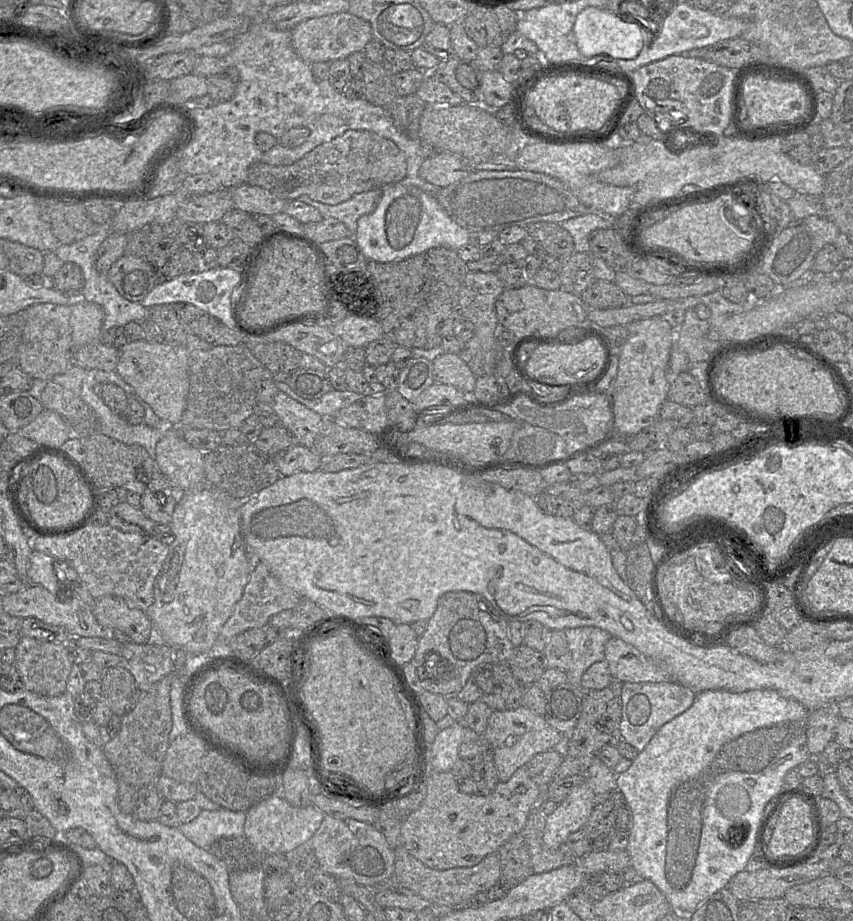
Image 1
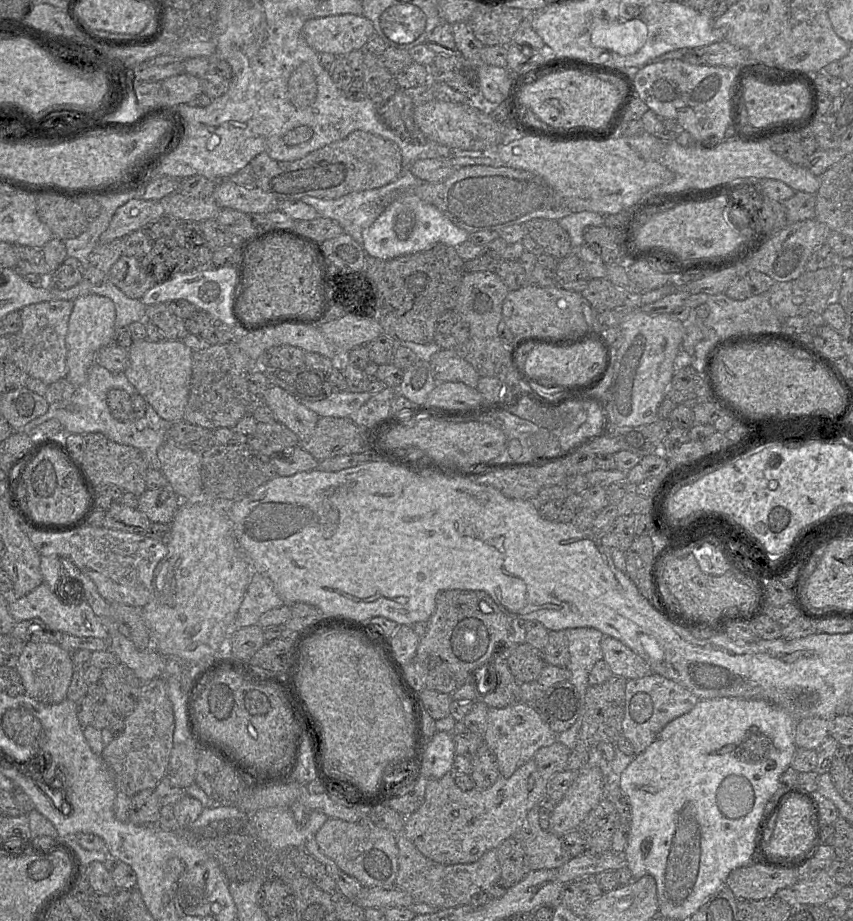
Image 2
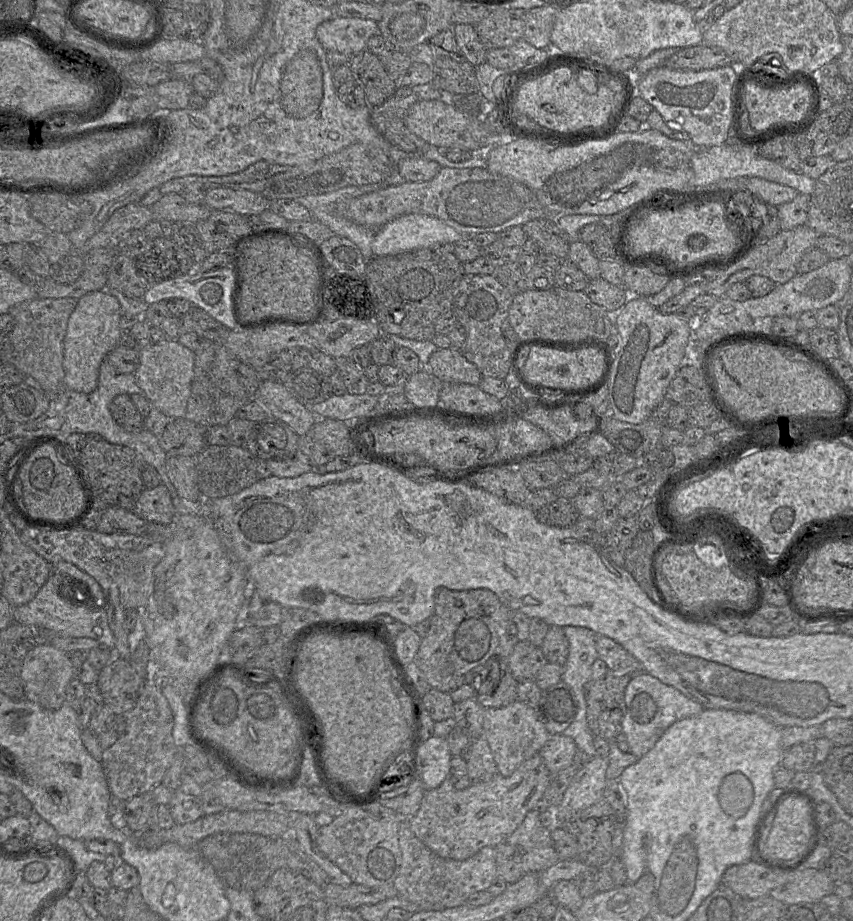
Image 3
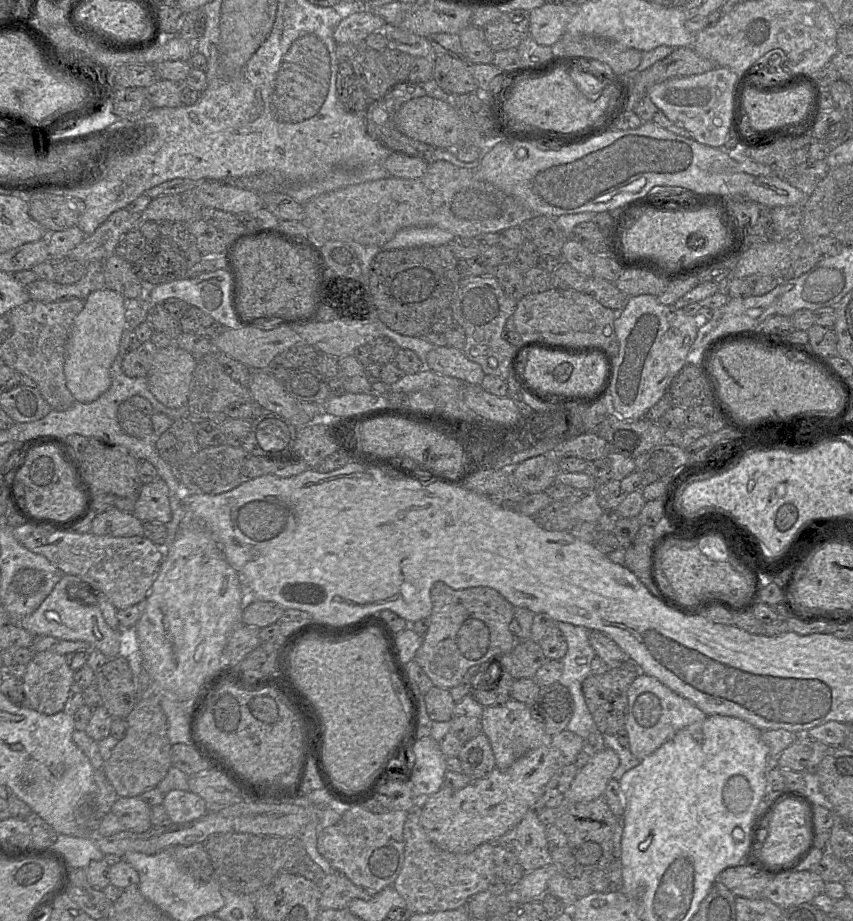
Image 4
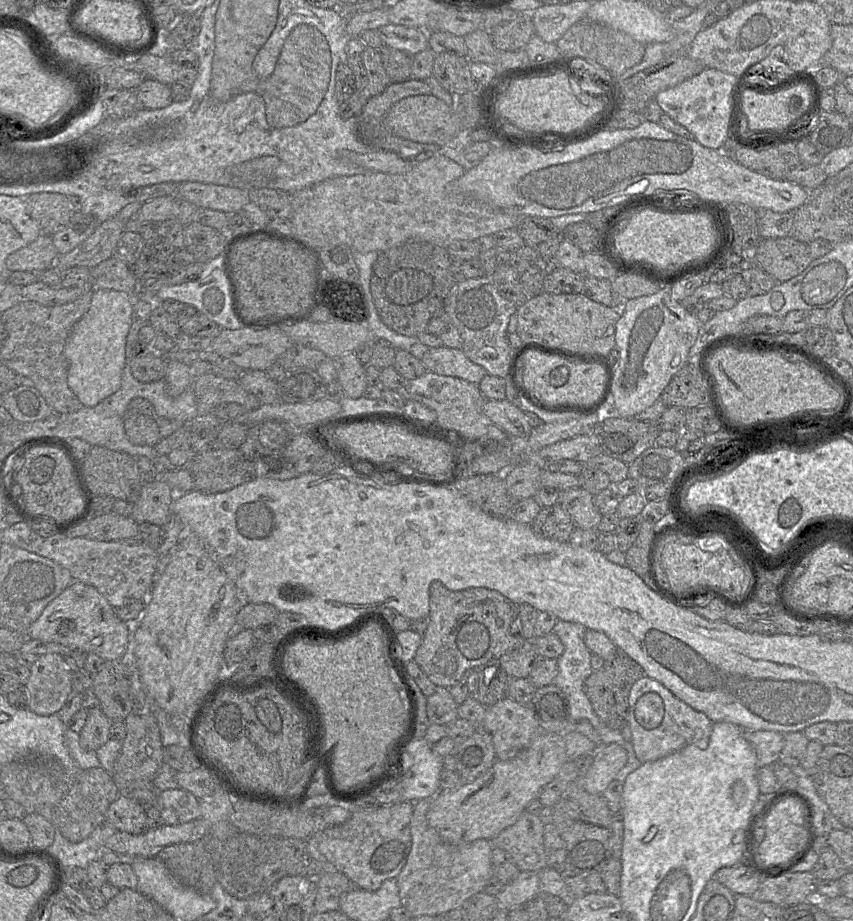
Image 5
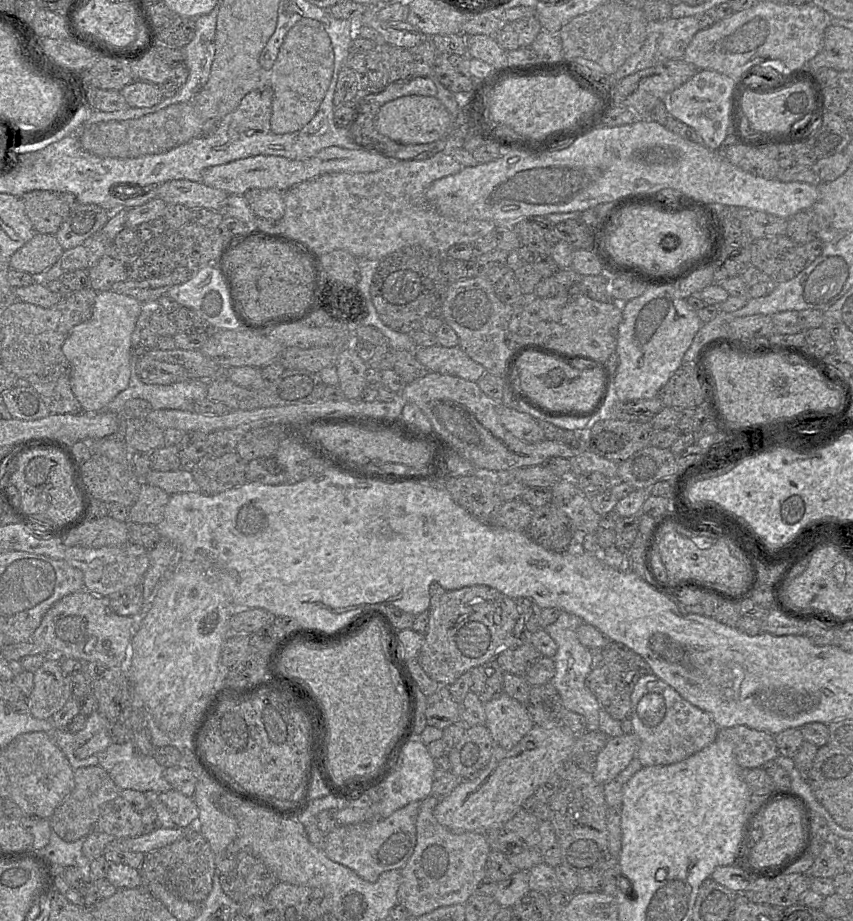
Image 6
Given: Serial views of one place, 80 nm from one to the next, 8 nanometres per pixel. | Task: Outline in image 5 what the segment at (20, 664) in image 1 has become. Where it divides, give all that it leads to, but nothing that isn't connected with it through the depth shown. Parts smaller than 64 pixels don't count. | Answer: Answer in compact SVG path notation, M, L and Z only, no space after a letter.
M56 653L44 654L30 667L30 676L24 686L28 694L29 710L41 716L56 714L72 692L72 672L63 656Z

